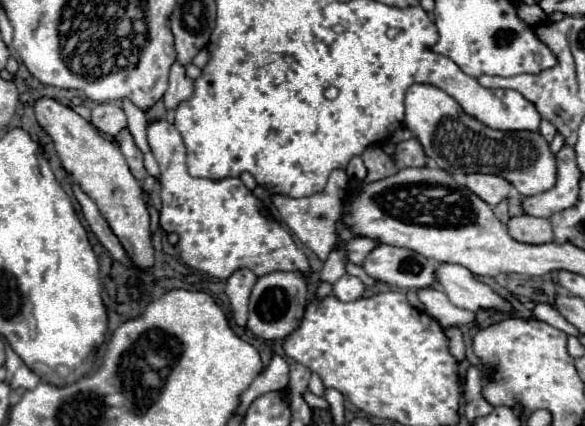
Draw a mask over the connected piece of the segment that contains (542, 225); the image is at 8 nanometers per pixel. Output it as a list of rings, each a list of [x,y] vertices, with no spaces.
[[[531,214],[509,218],[507,230],[517,242],[525,242],[525,244],[545,244],[553,240],[551,222],[547,218],[535,218]]]

